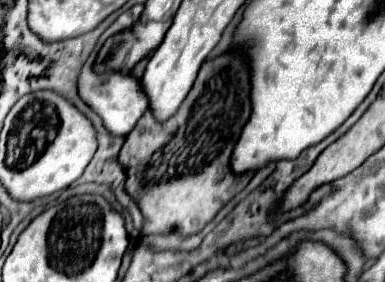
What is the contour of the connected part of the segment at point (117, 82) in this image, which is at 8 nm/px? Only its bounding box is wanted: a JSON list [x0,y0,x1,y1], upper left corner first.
[78,54,148,136]

